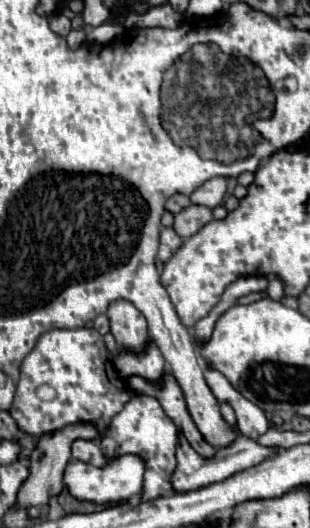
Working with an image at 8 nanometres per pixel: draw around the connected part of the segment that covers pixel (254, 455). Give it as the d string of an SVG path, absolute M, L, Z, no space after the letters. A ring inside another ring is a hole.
M180 434L178 450L176 450L176 470L172 472L172 488L174 492L192 492L192 490L200 490L204 486L210 486L210 484L216 484L216 482L222 482L246 468L252 468L252 466L258 466L260 462L264 462L266 458L278 454L278 448L276 446L262 446L258 444L256 440L250 440L246 436L240 436L232 446L226 446L224 450L220 450L218 454L214 454L212 458L204 458L200 454L196 454L190 444L186 442L186 438Z

